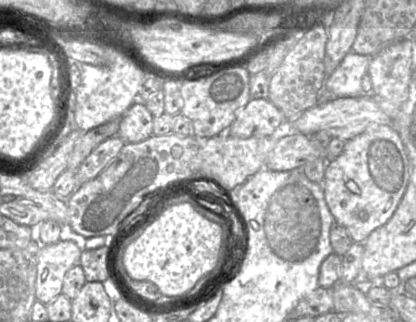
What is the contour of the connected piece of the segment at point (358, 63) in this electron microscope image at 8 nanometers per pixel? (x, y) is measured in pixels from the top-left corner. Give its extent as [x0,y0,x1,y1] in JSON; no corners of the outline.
[324,51,371,97]

